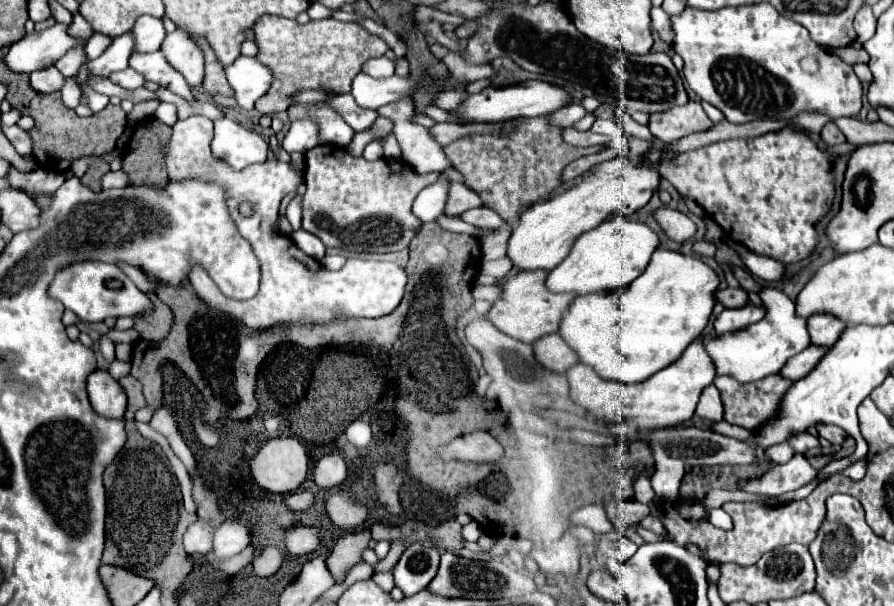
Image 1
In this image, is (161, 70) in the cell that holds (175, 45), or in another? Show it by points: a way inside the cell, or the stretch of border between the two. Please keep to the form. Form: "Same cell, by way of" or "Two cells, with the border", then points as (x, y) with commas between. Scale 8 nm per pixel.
Two cells, with the border (160, 50), (166, 57), (166, 60), (173, 66), (173, 69), (176, 69), (185, 78), (189, 87), (193, 89)

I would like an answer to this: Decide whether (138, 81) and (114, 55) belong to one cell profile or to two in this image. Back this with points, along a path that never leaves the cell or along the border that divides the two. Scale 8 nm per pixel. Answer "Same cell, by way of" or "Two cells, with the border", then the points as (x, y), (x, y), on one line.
Two cells, with the border (109, 78), (113, 73), (124, 71), (125, 69), (127, 69), (128, 66)

